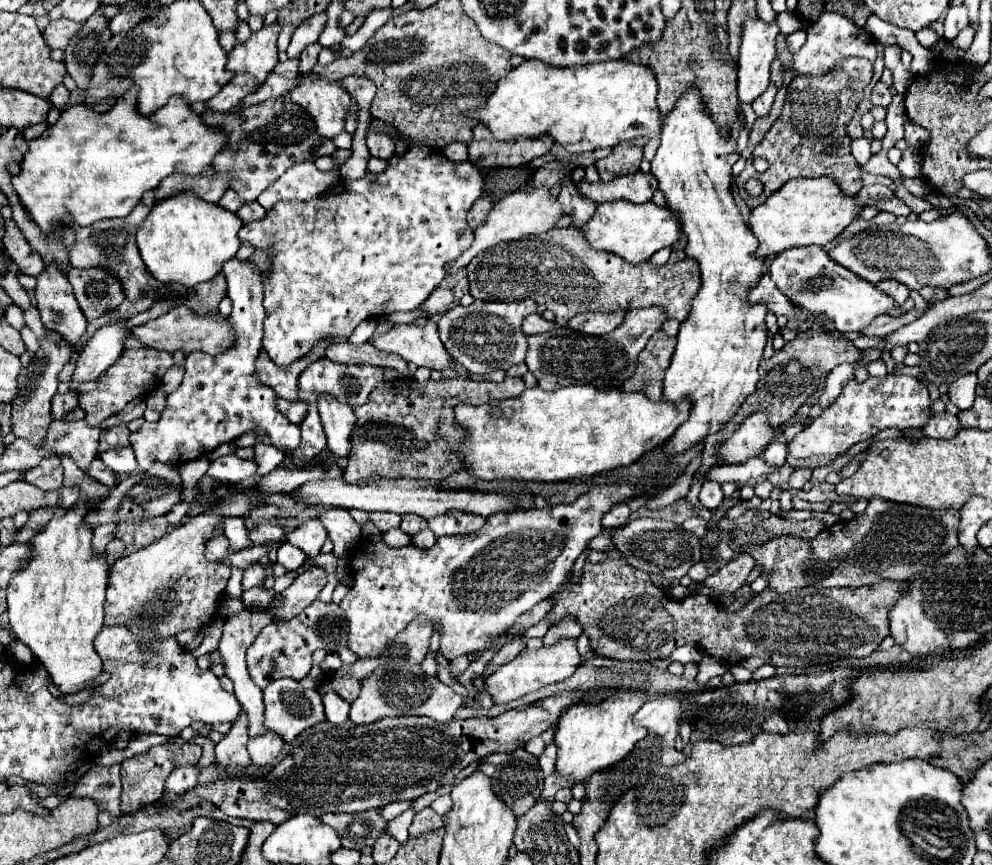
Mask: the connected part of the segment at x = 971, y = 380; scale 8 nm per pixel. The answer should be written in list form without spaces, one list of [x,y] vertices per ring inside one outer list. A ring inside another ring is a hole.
[[[964,374],[956,382],[950,384],[950,400],[958,410],[968,410],[974,402],[974,390],[976,390],[976,374]]]

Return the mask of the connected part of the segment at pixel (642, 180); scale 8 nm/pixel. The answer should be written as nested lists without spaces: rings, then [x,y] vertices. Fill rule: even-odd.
[[[636,172],[636,174],[628,174],[628,176],[620,176],[616,180],[610,182],[580,182],[578,184],[578,194],[582,194],[584,198],[602,204],[602,202],[614,202],[614,200],[628,200],[628,202],[648,202],[652,200],[654,190],[658,188],[658,182],[652,174],[644,174],[644,172]]]

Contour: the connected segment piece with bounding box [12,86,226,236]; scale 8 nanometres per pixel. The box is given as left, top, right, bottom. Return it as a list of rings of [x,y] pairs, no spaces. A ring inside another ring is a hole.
[[[132,86],[132,88],[124,94],[124,98],[118,98],[118,102],[114,104],[114,108],[112,108],[110,112],[106,112],[106,114],[98,114],[98,112],[94,112],[92,108],[88,108],[88,106],[84,106],[84,104],[70,106],[70,108],[62,110],[58,122],[52,124],[40,138],[30,140],[30,150],[24,154],[24,160],[22,160],[22,164],[20,164],[22,170],[20,170],[18,176],[12,176],[12,182],[14,182],[14,190],[16,190],[22,206],[26,208],[26,212],[30,214],[30,218],[40,226],[40,230],[46,232],[46,236],[56,234],[56,232],[62,232],[62,230],[66,230],[66,228],[72,228],[74,224],[78,224],[78,226],[92,226],[94,222],[104,220],[104,218],[124,218],[124,216],[128,216],[128,214],[136,208],[136,204],[142,200],[142,194],[144,194],[146,190],[154,190],[154,188],[160,184],[162,178],[166,178],[166,176],[170,176],[170,174],[174,174],[174,172],[192,174],[192,176],[194,176],[194,174],[200,174],[206,166],[212,164],[214,156],[216,156],[220,150],[226,148],[226,138],[224,138],[224,134],[222,134],[220,130],[216,130],[216,128],[208,128],[206,124],[202,124],[200,116],[196,116],[196,114],[190,112],[190,104],[188,104],[184,98],[172,96],[172,98],[168,100],[168,104],[162,106],[160,110],[156,110],[152,116],[142,116],[142,114],[138,114],[138,110],[136,110],[136,94],[138,94],[138,88]]]

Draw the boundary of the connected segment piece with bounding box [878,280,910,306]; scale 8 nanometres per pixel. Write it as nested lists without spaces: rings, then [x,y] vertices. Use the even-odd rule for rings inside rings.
[[[884,280],[884,282],[878,284],[878,288],[884,294],[888,294],[890,298],[894,298],[894,302],[898,302],[898,306],[902,306],[908,300],[908,296],[910,296],[910,290],[904,284],[896,282],[896,280]]]

